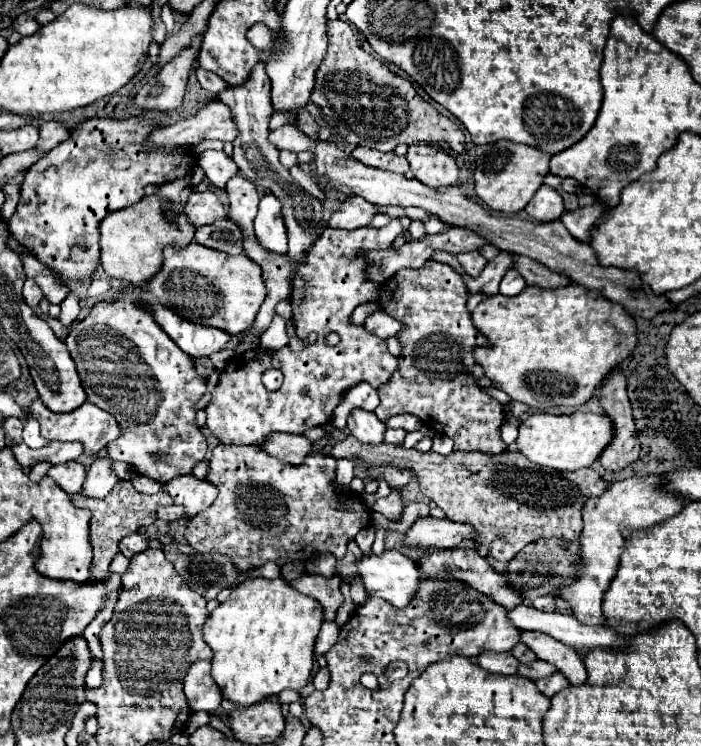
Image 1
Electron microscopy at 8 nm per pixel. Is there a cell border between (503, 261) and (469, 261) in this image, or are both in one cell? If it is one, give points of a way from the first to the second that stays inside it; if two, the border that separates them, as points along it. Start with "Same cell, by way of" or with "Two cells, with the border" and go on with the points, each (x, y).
Two cells, with the border (467, 274), (471, 275), (472, 277), (479, 277), (482, 274), (484, 267), (486, 267), (486, 265), (488, 264), (488, 261)

